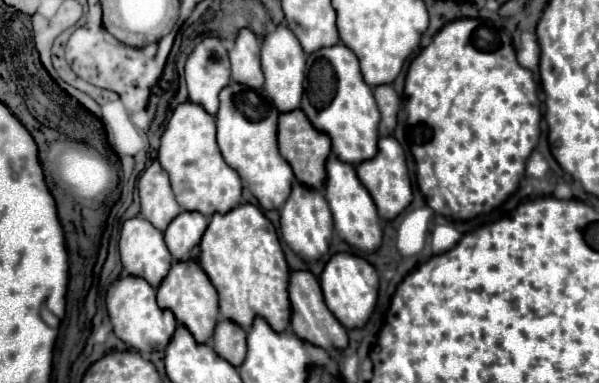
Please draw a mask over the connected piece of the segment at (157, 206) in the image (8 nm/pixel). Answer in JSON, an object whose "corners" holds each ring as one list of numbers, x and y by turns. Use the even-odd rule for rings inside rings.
{"corners":[[154,160,138,178,140,194,140,214,152,222,158,230,164,230,170,224,170,218,178,216,182,208,178,206,166,170]]}

